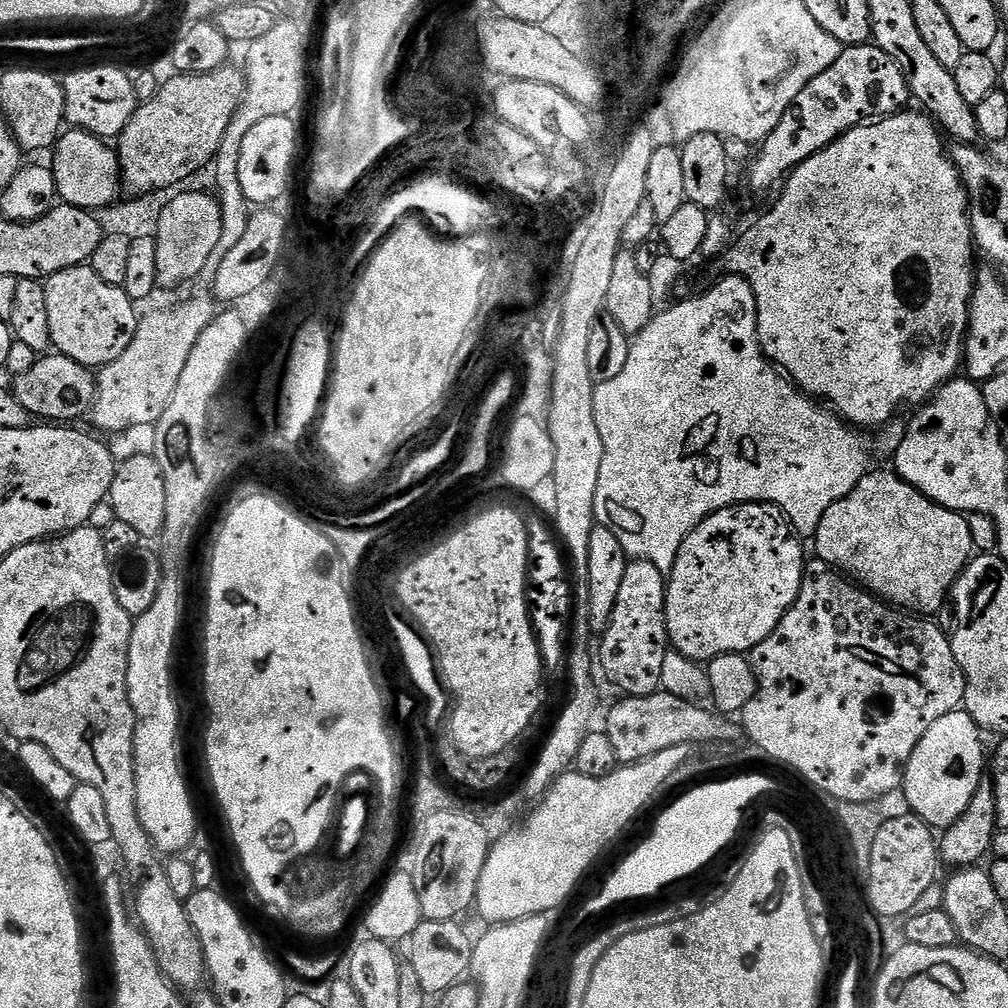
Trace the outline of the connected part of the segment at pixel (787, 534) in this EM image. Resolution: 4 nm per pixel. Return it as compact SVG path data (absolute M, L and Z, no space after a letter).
M763 502L758 504L735 504L729 508L718 510L712 516L708 516L688 535L686 542L682 542L682 546L678 550L678 558L674 562L671 572L667 573L666 576L664 617L668 627L669 645L686 658L697 662L707 662L718 658L722 654L751 653L753 648L758 647L776 629L778 622L782 622L782 618L788 613L790 606L794 606L794 602L798 598L800 587L804 581L804 566L806 563L804 548L800 544L803 544L801 537L796 535L792 525L788 522L788 517L784 515L784 511L773 504Z

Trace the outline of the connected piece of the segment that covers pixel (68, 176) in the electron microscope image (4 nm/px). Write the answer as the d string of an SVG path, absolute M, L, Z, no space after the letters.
M79 130L65 131L56 141L50 167L63 203L89 210L110 208L117 203L116 195L122 192L120 157L117 149L108 148L108 144L107 139Z

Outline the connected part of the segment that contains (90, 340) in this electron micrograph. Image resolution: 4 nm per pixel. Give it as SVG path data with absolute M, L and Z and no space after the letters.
M90 266L62 270L44 284L50 317L52 348L91 370L100 370L118 359L135 336L137 305L119 284L102 282Z

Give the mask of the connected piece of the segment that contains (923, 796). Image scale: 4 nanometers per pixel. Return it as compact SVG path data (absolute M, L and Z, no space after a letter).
M957 710L946 714L946 718L938 718L930 730L918 742L914 754L910 754L910 762L904 767L902 793L911 811L923 818L934 830L949 828L962 814L966 814L966 806L970 806L970 798L974 798L974 790L978 790L980 781L986 776L986 752L984 756L984 740L982 729L970 718L970 714Z

